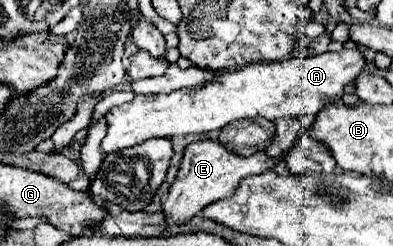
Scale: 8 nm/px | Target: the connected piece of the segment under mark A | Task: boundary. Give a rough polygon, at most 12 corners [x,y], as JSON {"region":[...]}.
{"region":[[361,48],[249,64],[113,106],[105,154],[233,120],[315,116]]}

